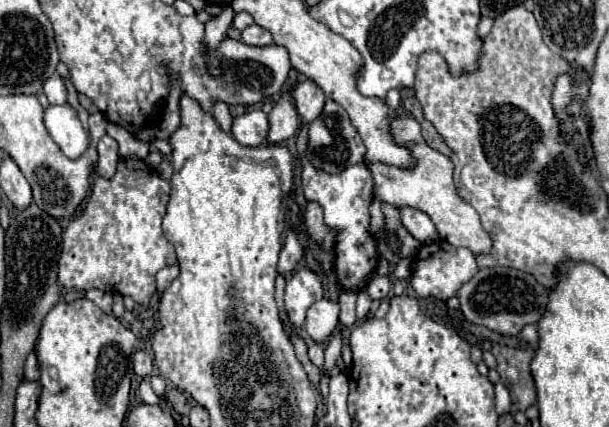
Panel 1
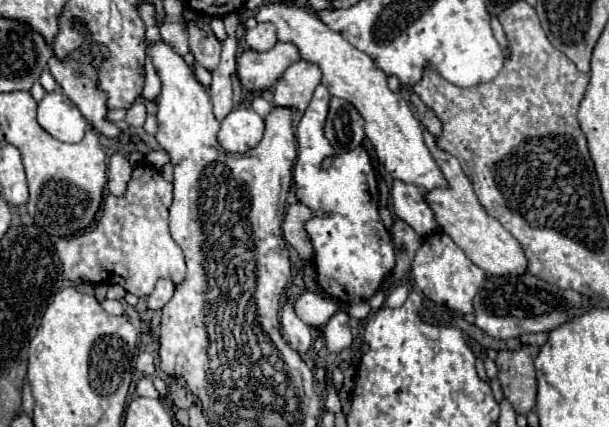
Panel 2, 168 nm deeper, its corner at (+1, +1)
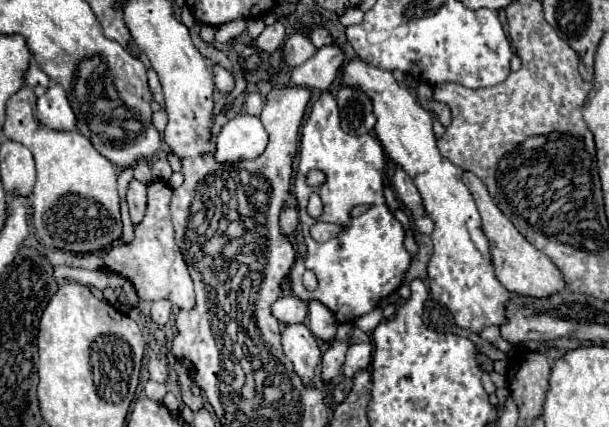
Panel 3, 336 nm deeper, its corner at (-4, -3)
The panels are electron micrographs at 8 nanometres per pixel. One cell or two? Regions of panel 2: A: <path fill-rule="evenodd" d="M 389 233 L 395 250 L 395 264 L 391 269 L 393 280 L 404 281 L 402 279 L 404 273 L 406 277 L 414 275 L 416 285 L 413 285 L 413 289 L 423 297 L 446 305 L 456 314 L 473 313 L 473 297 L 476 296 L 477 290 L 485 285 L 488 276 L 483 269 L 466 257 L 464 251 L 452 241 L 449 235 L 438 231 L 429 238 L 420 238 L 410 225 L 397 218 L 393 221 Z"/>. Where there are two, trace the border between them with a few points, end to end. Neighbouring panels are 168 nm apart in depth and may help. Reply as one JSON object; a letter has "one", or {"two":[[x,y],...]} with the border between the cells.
{"A":{"two":[[423,238],[421,245],[409,264],[409,274]]}}

